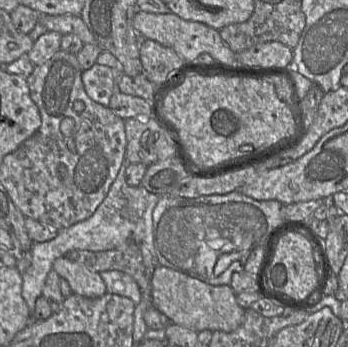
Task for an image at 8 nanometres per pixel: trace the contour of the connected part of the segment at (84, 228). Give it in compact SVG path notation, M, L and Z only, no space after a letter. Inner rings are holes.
M125 159L107 196L91 217L59 230L52 240L33 244L30 250L32 252L31 265L22 275L22 296L32 314L32 318L35 312L36 300L42 295L48 273L52 270L54 262L58 258L64 257L68 252L73 250L109 251L116 249L127 240L133 240L140 248L146 262L151 262L156 267L159 265L153 244L152 216L159 196L149 192L142 186L131 187L127 184L125 171L128 164Z

